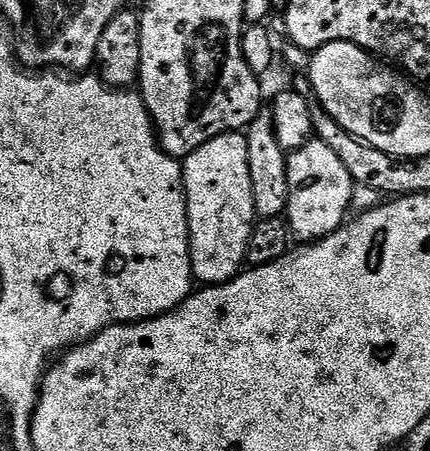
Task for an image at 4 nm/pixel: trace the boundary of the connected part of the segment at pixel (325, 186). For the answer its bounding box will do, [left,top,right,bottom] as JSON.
[283,138,354,241]

